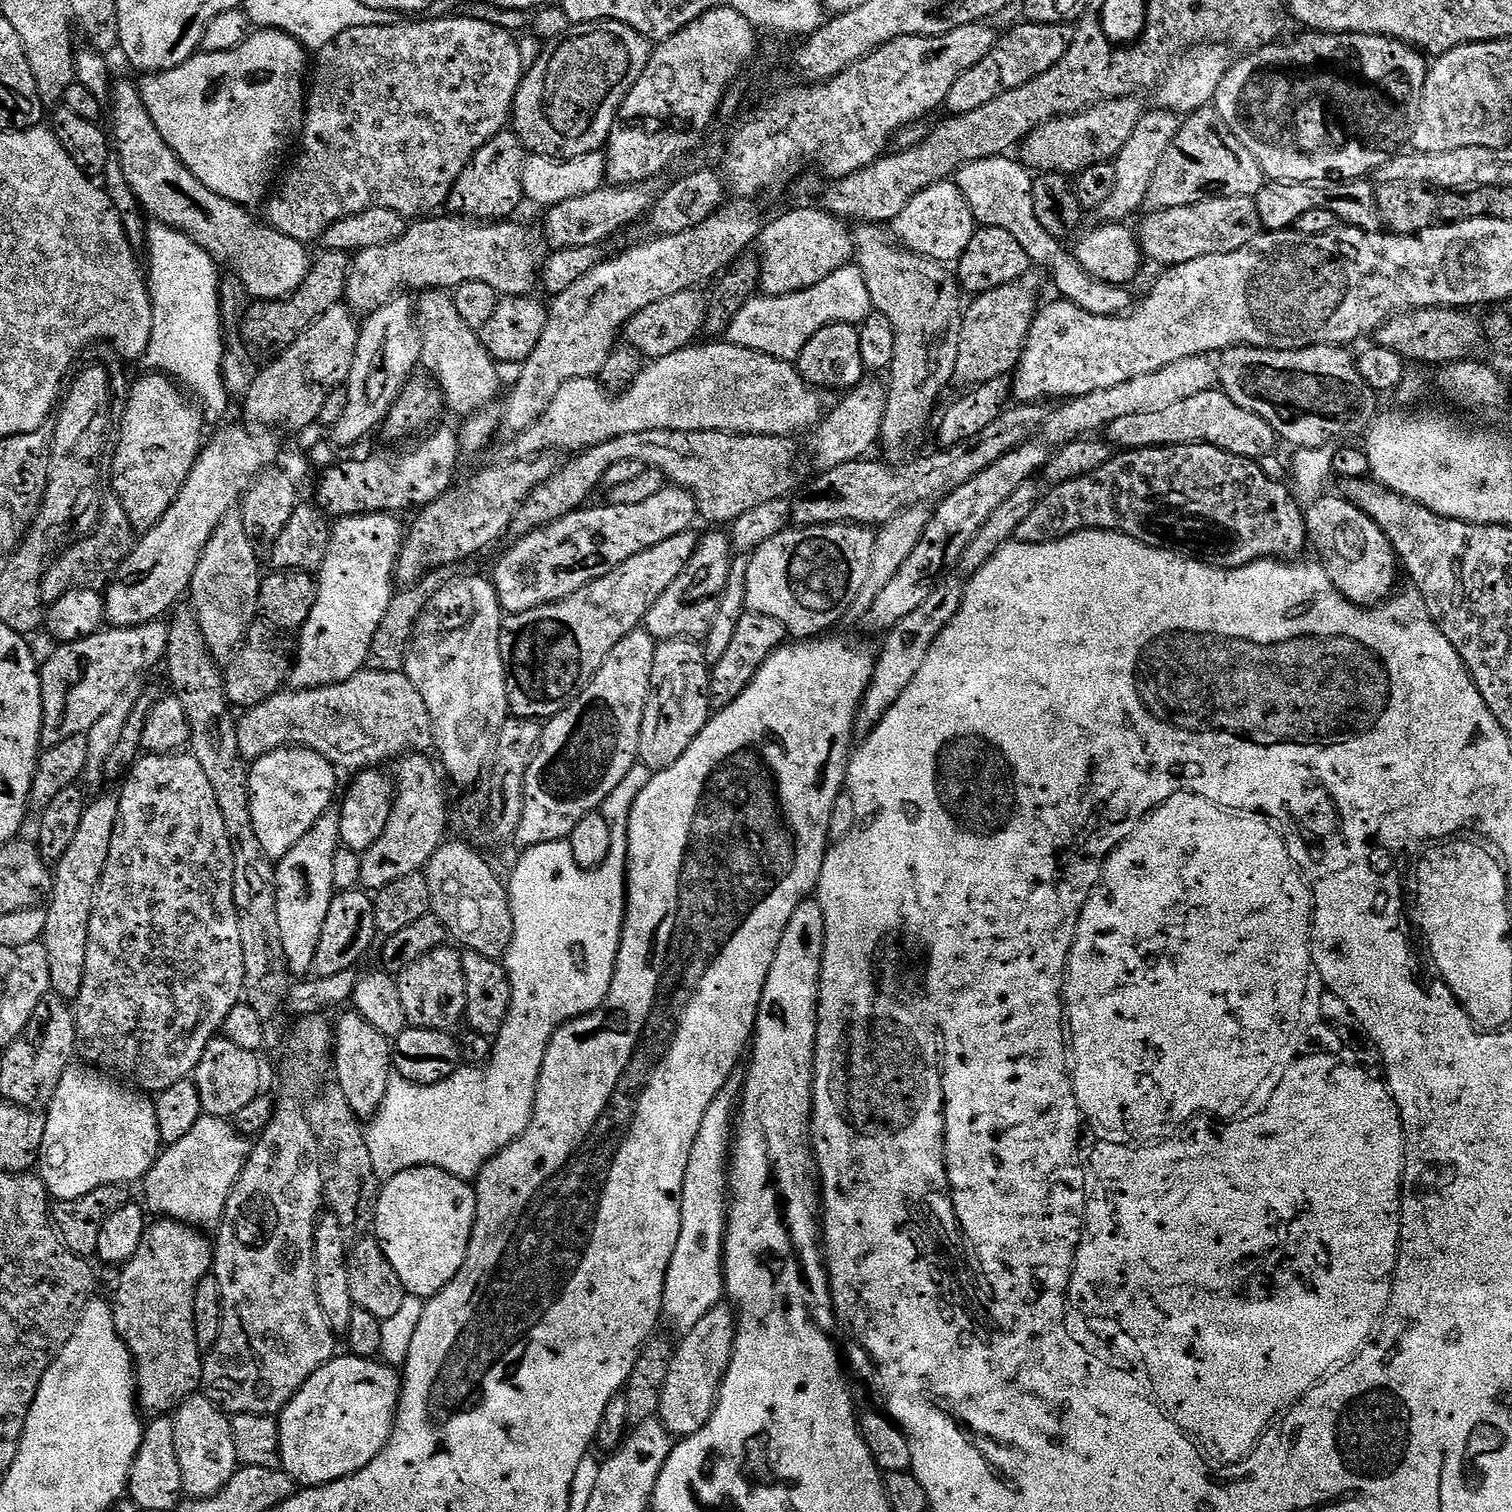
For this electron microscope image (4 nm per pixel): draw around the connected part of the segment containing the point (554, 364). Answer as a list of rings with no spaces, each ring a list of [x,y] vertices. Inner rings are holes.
[[[736,200],[736,203],[725,205],[704,222],[686,231],[672,235],[663,235],[646,244],[640,244],[629,252],[613,255],[598,266],[594,266],[584,277],[574,282],[564,293],[558,293],[548,308],[546,330],[538,342],[535,353],[524,361],[519,369],[520,377],[508,396],[508,410],[502,416],[502,424],[515,434],[527,432],[528,427],[542,418],[550,406],[550,402],[574,378],[599,377],[602,366],[610,358],[612,349],[617,347],[622,330],[630,320],[646,306],[654,306],[654,302],[662,302],[679,292],[686,292],[700,286],[703,280],[719,277],[729,266],[745,255],[751,243],[757,241],[762,227],[762,220],[750,200]]]

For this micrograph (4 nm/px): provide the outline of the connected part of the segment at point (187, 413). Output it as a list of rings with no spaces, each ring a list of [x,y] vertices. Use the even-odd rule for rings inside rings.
[[[144,374],[140,381],[126,396],[128,405],[124,408],[124,421],[118,424],[118,440],[120,445],[116,448],[116,457],[112,460],[112,488],[120,499],[120,508],[124,511],[126,519],[132,523],[136,534],[149,532],[162,518],[170,506],[178,498],[186,478],[192,473],[196,459],[199,458],[202,445],[205,443],[204,424],[206,420],[192,409],[189,397],[182,391],[177,381],[163,374]]]

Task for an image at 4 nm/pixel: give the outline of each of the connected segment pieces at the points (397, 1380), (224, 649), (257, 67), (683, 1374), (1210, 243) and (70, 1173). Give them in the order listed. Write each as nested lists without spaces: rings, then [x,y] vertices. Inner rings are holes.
[[[337,1354],[292,1395],[292,1400],[279,1413],[280,1462],[288,1477],[304,1488],[319,1488],[321,1484],[332,1484],[358,1470],[370,1466],[396,1425],[396,1408],[400,1405],[402,1376],[395,1367],[379,1359],[364,1359],[353,1354]]]
[[[229,513],[229,516],[218,524],[218,528],[211,535],[210,542],[207,543],[206,550],[203,551],[203,556],[195,568],[194,578],[191,579],[188,591],[189,598],[192,598],[190,604],[199,619],[199,626],[203,637],[206,638],[208,649],[211,650],[213,659],[218,662],[229,661],[239,651],[250,626],[257,621],[260,612],[260,582],[262,579],[257,553],[259,554],[258,548],[249,538],[241,515]]]
[[[256,30],[234,50],[226,50],[225,52],[201,51],[174,70],[145,75],[141,79],[144,81],[139,82],[138,89],[146,110],[150,112],[150,117],[154,120],[154,125],[157,126],[166,143],[173,148],[174,154],[189,168],[190,174],[194,174],[194,177],[198,178],[198,181],[202,182],[202,185],[206,186],[208,190],[222,194],[222,198],[226,198],[235,204],[253,206],[252,204],[258,203],[260,199],[263,201],[269,195],[268,187],[272,184],[272,171],[275,170],[280,155],[291,146],[292,135],[295,132],[297,135],[303,129],[306,119],[306,80],[304,84],[304,71],[307,68],[310,68],[309,53],[290,34],[271,30]]]
[[[721,1302],[712,1308],[692,1332],[683,1333],[684,1340],[675,1345],[670,1370],[666,1374],[666,1386],[660,1399],[658,1419],[673,1438],[698,1434],[710,1414],[716,1408],[716,1397],[732,1357],[734,1343],[734,1312],[727,1303]]]
[[[1214,196],[1211,200],[1203,200],[1190,206],[1178,206],[1161,212],[1148,212],[1145,220],[1138,227],[1140,251],[1159,266],[1171,266],[1182,262],[1194,262],[1194,258],[1206,258],[1210,254],[1230,254],[1234,250],[1242,250],[1262,229],[1258,218],[1258,206],[1250,196]]]
[[[73,1063],[62,1074],[62,1082],[58,1082],[58,1090],[46,1109],[44,1137],[38,1153],[38,1175],[48,1187],[48,1195],[53,1201],[82,1198],[82,1194],[90,1194],[90,1190],[102,1186],[128,1186],[131,1180],[143,1181],[162,1152],[155,1103],[109,1073],[79,1063]]]

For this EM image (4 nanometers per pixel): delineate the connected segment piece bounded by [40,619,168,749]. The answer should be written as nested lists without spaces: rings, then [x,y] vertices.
[[[163,619],[152,620],[149,624],[143,624],[142,626],[134,626],[133,628],[114,628],[111,626],[105,627],[103,630],[96,632],[90,638],[82,638],[82,642],[70,642],[69,644],[59,645],[55,649],[57,652],[49,658],[48,661],[43,661],[42,667],[40,668],[40,685],[42,686],[42,734],[40,735],[41,745],[45,749],[53,748],[58,746],[62,742],[66,742],[66,738],[74,738],[75,736],[85,735],[91,730],[96,722],[104,714],[108,714],[112,707],[119,705],[125,698],[124,691],[135,682],[139,676],[144,676],[156,663],[163,661],[168,654],[168,624]]]

